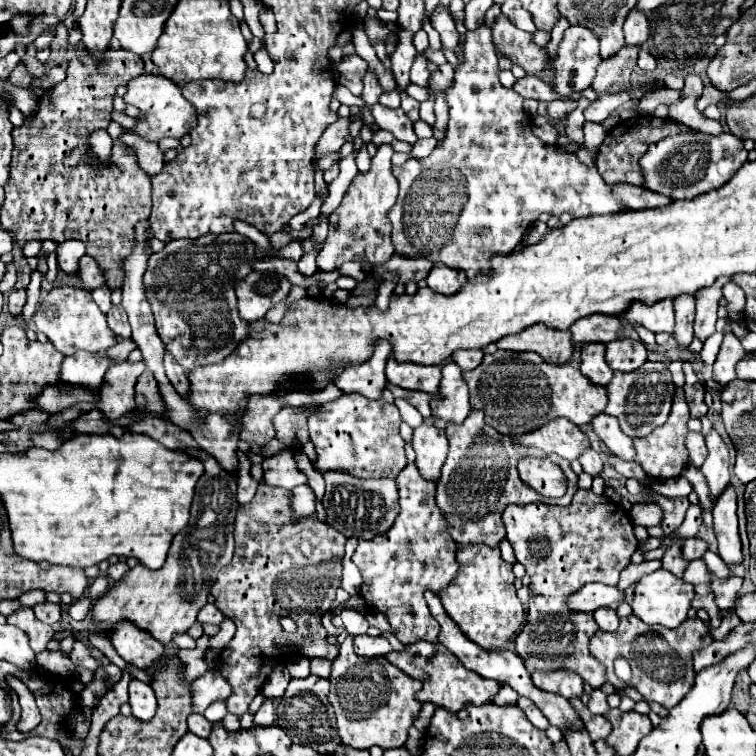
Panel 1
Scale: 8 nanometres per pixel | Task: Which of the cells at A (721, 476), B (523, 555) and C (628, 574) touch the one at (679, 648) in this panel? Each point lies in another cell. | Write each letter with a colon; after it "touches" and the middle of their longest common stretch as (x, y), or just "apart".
A: apart
B: touches (595, 657)
C: apart

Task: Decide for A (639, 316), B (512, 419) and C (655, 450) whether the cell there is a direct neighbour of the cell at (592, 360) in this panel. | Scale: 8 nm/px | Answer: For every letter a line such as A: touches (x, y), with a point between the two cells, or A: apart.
A: apart
B: touches (589, 380)
C: apart

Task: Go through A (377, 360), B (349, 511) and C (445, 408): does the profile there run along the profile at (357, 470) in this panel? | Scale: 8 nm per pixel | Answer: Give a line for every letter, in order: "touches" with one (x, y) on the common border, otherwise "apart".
A: touches (363, 395)
B: touches (358, 476)
C: apart

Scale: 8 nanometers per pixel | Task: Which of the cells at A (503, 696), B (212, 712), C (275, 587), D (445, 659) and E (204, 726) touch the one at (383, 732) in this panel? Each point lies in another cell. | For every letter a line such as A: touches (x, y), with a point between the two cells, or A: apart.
A: apart
B: apart
C: touches (336, 656)
D: touches (408, 675)
E: apart

